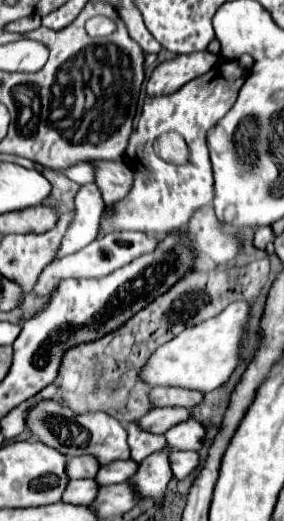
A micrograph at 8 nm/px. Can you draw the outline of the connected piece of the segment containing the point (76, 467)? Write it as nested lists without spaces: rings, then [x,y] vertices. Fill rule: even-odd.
[[[81,455],[69,459],[69,477],[71,479],[85,479],[85,477],[95,477],[99,471],[99,461],[93,455]]]

